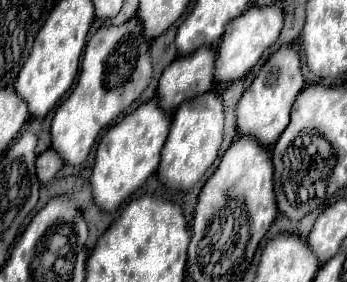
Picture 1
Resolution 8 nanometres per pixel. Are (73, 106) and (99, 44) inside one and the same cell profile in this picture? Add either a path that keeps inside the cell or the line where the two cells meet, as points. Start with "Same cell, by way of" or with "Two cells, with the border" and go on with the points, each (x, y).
Same cell, by way of (93, 75)

